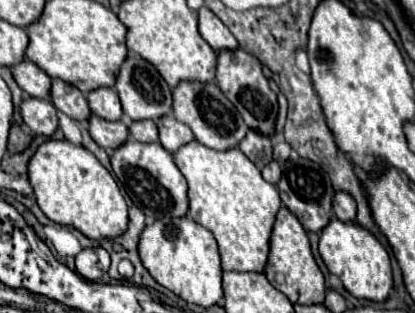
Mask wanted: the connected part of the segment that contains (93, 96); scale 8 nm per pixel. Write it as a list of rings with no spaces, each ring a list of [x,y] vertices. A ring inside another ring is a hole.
[[[98,88],[98,90],[92,90],[88,94],[88,104],[90,104],[90,110],[92,114],[104,118],[104,120],[110,120],[110,122],[116,122],[122,118],[122,106],[120,106],[120,98],[116,94],[114,88]]]

